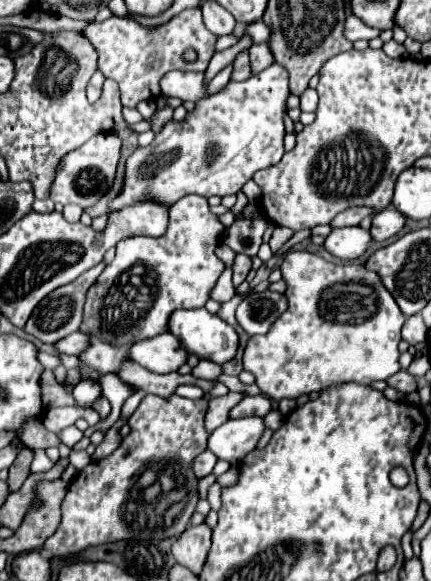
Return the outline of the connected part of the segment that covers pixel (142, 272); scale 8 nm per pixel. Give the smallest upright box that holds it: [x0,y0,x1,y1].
[79,195,225,381]

